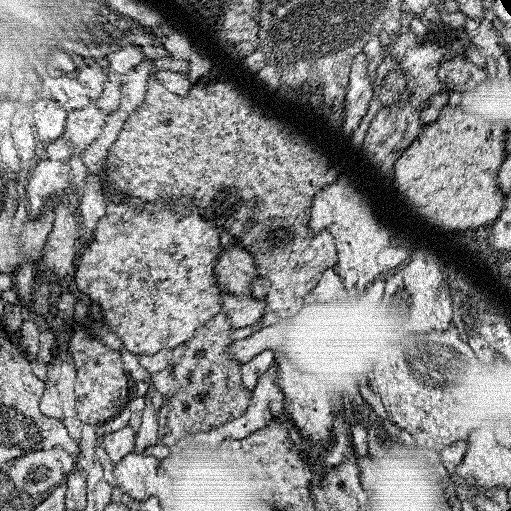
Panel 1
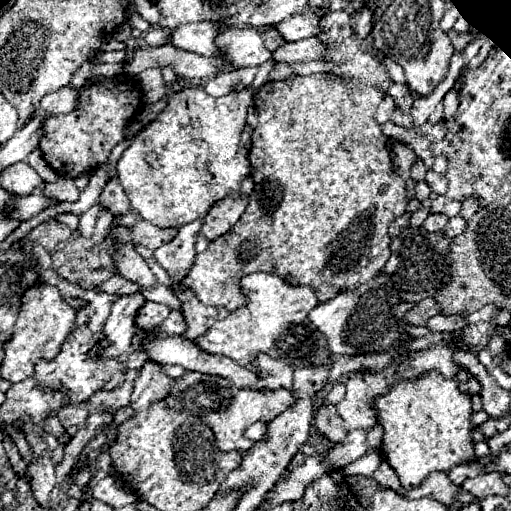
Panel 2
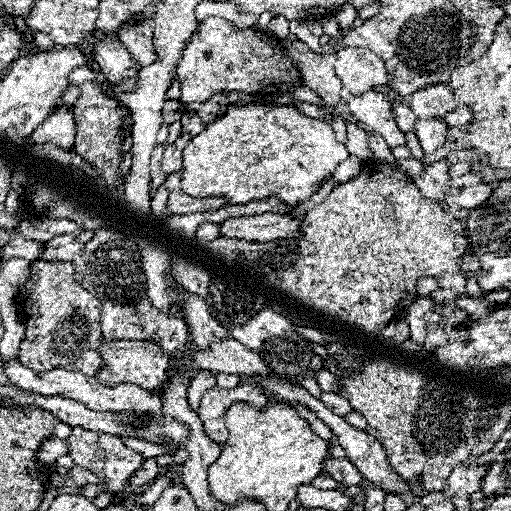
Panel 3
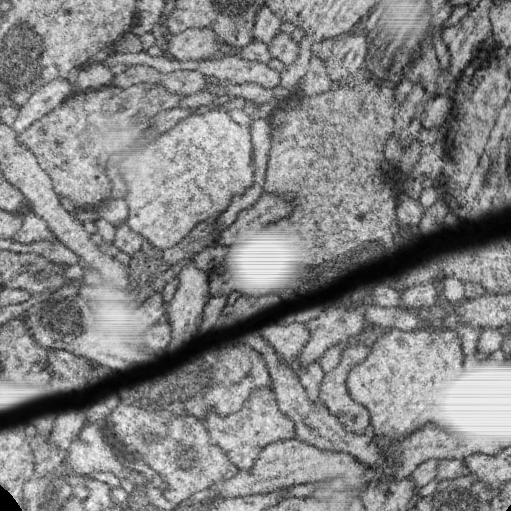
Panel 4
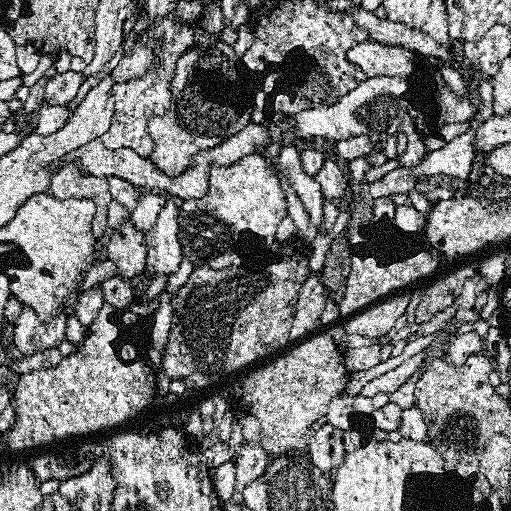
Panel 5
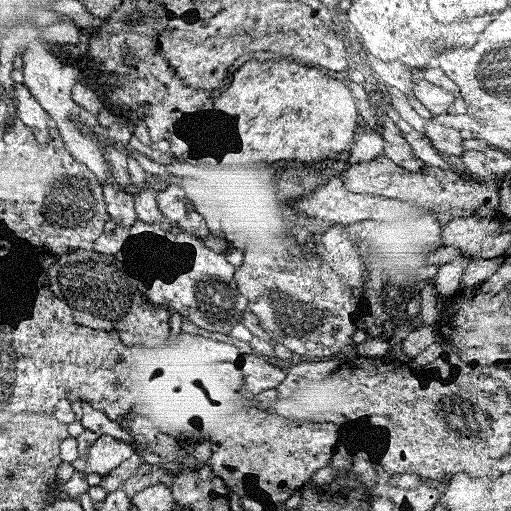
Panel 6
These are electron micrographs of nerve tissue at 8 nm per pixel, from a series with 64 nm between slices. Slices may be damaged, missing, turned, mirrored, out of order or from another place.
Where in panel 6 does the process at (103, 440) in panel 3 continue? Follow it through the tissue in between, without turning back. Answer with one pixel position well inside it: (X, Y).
(86, 438)

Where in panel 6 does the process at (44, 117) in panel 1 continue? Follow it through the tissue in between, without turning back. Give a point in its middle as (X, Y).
(433, 98)

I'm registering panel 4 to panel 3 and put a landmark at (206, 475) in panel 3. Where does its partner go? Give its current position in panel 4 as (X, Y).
(380, 453)

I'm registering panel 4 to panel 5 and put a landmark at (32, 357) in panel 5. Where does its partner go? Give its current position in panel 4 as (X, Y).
(487, 305)

